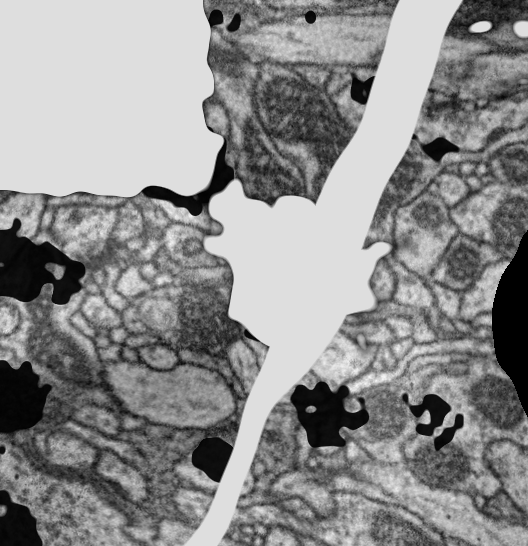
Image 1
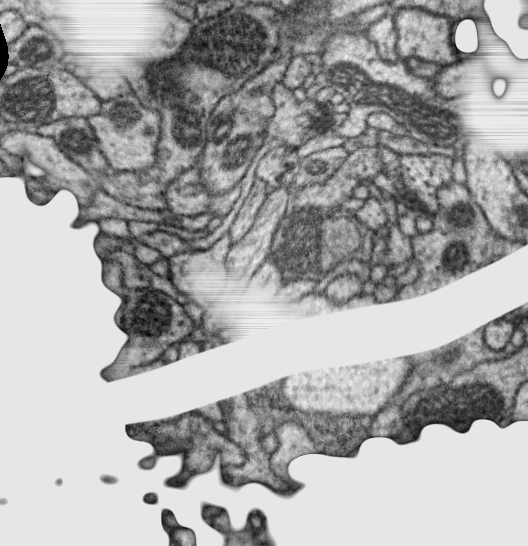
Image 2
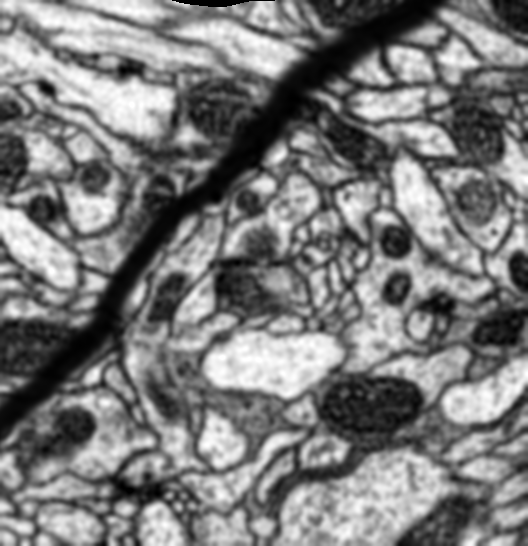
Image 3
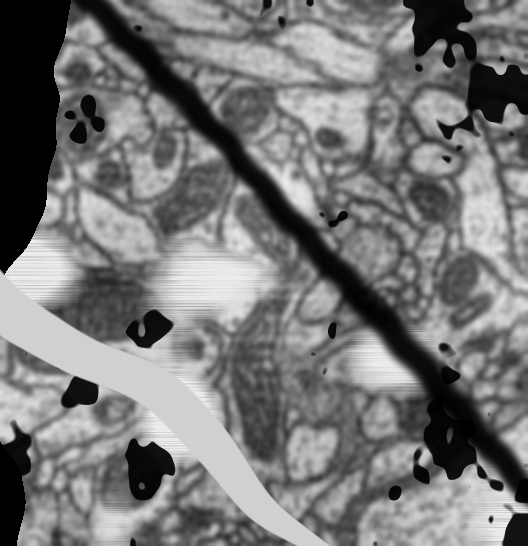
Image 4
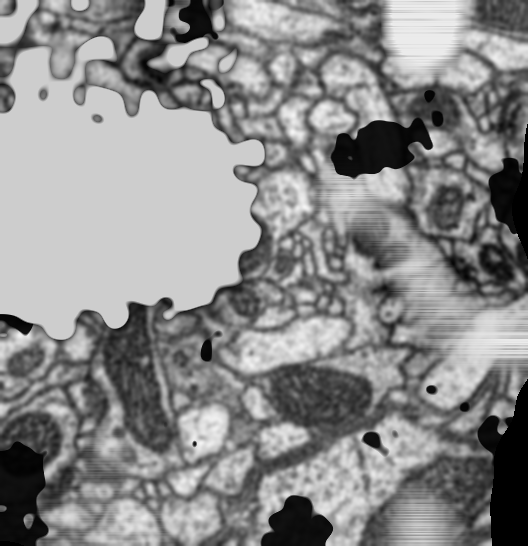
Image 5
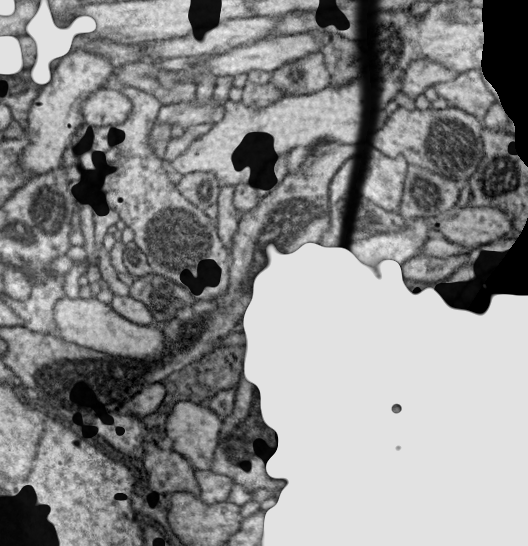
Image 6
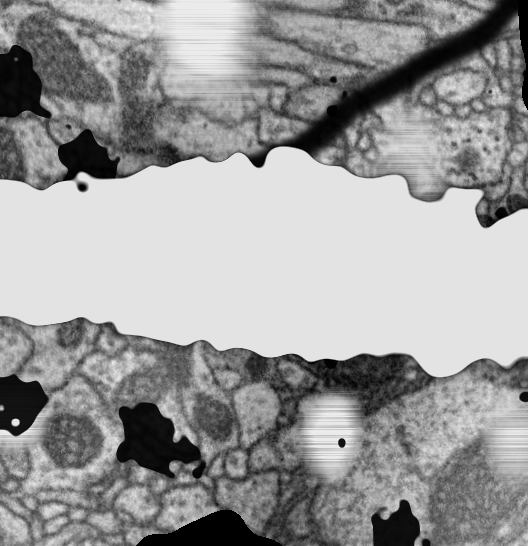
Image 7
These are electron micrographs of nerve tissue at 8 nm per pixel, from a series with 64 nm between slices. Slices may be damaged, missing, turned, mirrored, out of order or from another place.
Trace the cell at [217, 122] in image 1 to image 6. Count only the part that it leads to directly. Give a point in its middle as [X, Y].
[261, 95]

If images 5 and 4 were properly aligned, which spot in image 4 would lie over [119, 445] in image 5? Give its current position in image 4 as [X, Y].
[215, 490]

